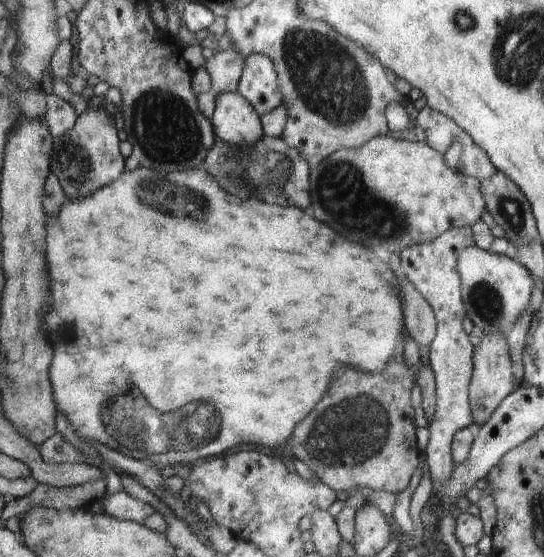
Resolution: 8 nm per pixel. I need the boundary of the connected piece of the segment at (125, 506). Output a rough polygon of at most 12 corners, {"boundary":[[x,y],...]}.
{"boundary":[[125,491],[94,502],[116,520],[142,523],[156,510]]}

